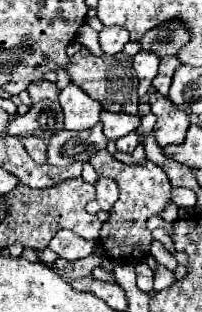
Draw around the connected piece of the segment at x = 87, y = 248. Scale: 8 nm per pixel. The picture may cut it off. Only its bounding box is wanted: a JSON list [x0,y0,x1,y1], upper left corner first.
[49,230,93,262]

